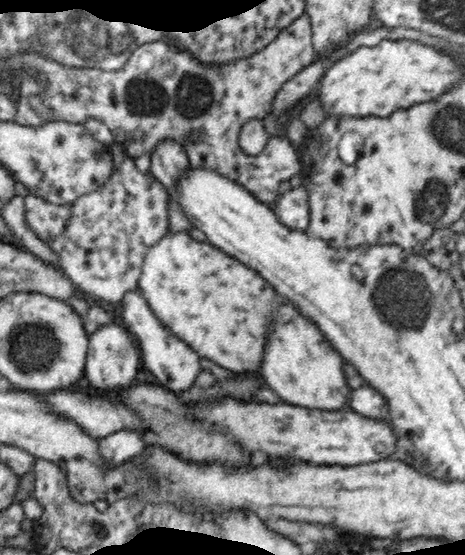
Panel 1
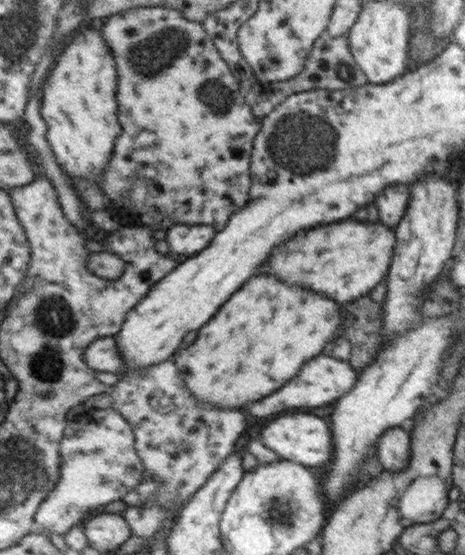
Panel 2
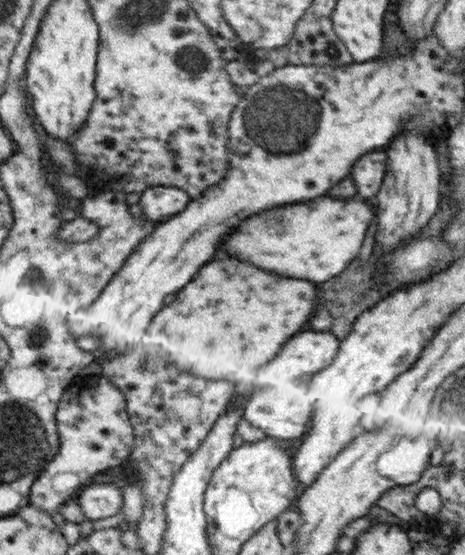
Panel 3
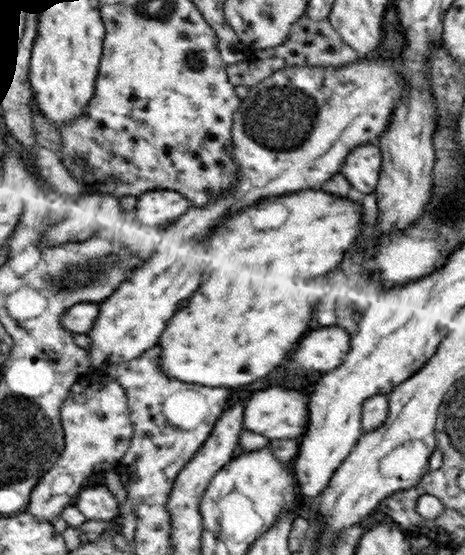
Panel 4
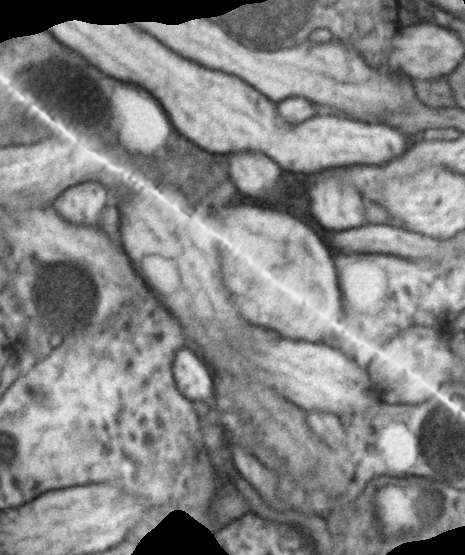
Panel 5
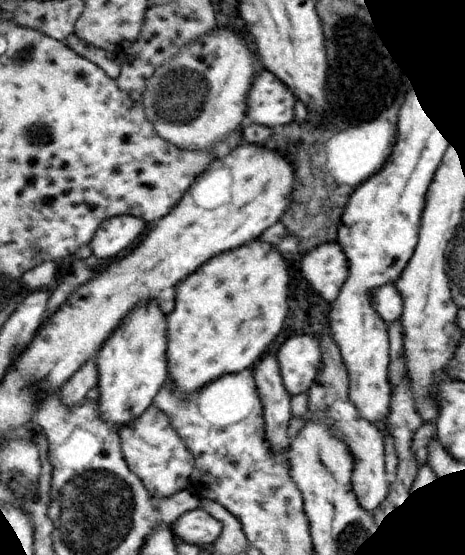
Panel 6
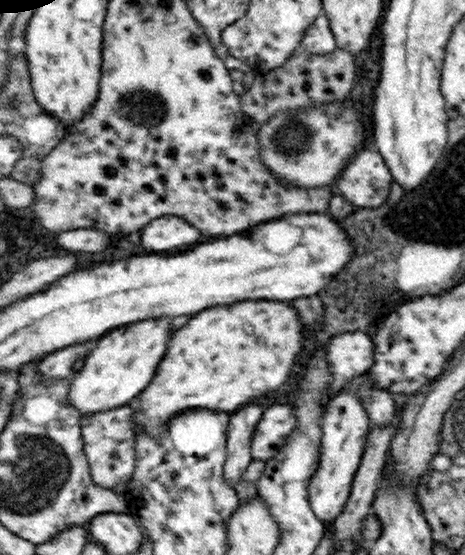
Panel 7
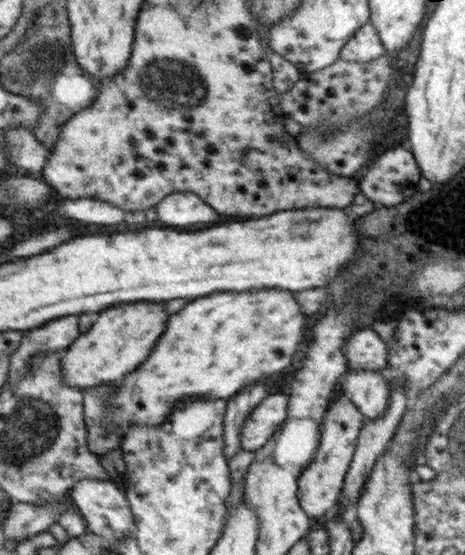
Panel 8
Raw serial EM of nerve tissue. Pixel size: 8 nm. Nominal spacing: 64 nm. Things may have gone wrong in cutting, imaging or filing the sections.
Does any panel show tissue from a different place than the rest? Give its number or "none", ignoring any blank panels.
none

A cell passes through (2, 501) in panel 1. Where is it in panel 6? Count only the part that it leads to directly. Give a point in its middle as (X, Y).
(464, 424)

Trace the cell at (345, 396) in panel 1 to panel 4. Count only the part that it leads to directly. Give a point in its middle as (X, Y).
(308, 233)

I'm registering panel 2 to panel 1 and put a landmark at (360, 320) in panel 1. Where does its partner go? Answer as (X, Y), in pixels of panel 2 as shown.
(318, 188)

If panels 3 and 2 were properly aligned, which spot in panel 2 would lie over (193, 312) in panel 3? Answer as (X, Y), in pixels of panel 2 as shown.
(214, 348)

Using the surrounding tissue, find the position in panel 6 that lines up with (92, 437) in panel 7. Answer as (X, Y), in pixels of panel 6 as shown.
(135, 452)

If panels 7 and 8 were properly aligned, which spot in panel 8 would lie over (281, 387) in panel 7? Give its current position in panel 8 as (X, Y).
(286, 375)

